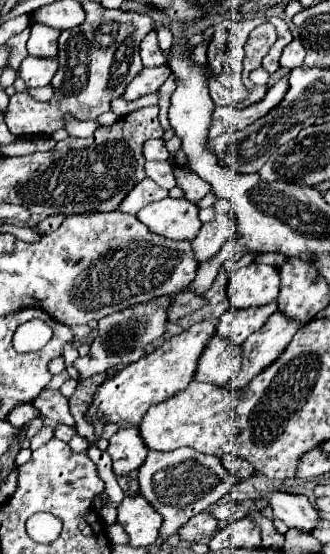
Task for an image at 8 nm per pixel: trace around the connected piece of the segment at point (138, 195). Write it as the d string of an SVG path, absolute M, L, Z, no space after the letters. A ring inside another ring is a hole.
M142 179L140 183L134 185L134 189L126 195L126 199L122 199L118 211L136 215L144 205L148 205L152 201L160 201L166 195L168 195L168 191L162 189L162 187L158 187L152 179Z

